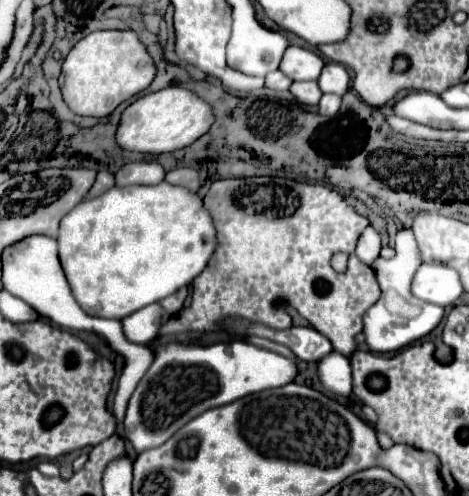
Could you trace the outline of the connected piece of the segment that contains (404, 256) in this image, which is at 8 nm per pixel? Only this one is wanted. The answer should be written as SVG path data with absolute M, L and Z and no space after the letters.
M406 228L396 234L396 256L390 260L378 256L372 262L376 280L382 290L380 300L376 304L372 304L364 314L362 332L366 336L366 344L372 352L396 352L396 350L420 340L422 336L430 334L436 328L436 324L440 324L440 320L444 316L444 308L422 302L410 294L410 278L414 276L414 272L420 264L422 262L420 262L414 234L412 234L412 230L406 230Z

